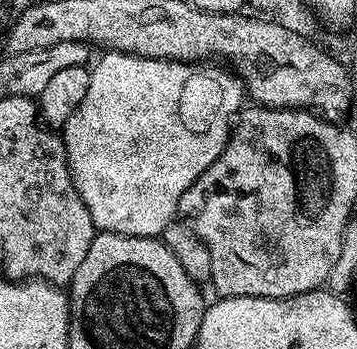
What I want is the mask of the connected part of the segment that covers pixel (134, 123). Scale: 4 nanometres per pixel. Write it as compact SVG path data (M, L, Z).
M107 51L100 55L103 56L100 57L99 64L90 68L89 90L85 92L85 101L77 105L73 117L69 117L67 124L61 128L63 147L67 150L67 168L71 171L71 180L81 201L85 201L85 209L89 209L89 217L93 217L96 228L100 232L108 231L114 235L136 235L146 239L159 237L176 218L181 193L185 193L189 185L193 185L193 181L197 181L197 177L201 177L201 173L205 173L205 169L209 169L209 165L213 165L217 157L221 157L227 140L231 137L233 120L245 107L243 81L234 70L223 65L216 65L211 61L175 63L171 59L146 59L136 55L126 55L120 51Z

